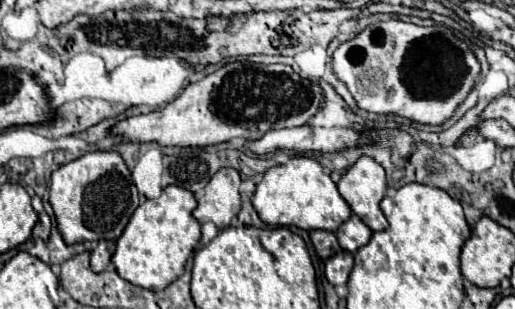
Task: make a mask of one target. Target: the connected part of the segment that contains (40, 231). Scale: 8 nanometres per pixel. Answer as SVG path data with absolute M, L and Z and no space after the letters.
M43 211L38 215L38 219L39 221L37 221L37 227L33 229L33 233L36 235L35 239L41 237L43 241L47 241L47 239L49 239L51 229L50 217L45 211Z

